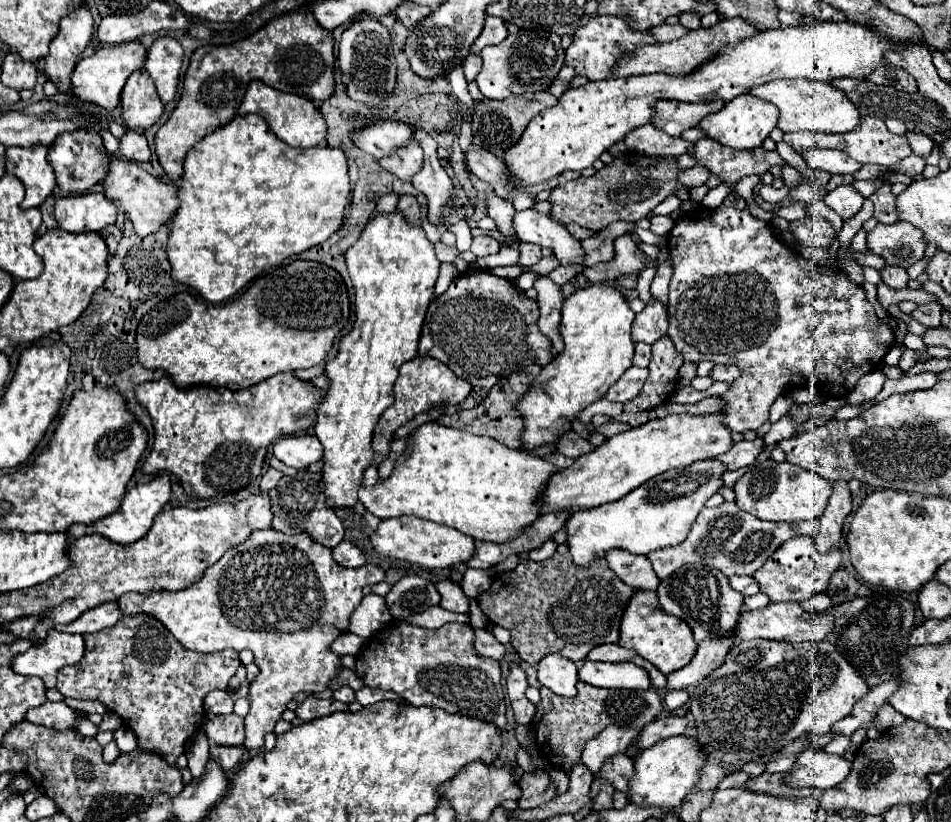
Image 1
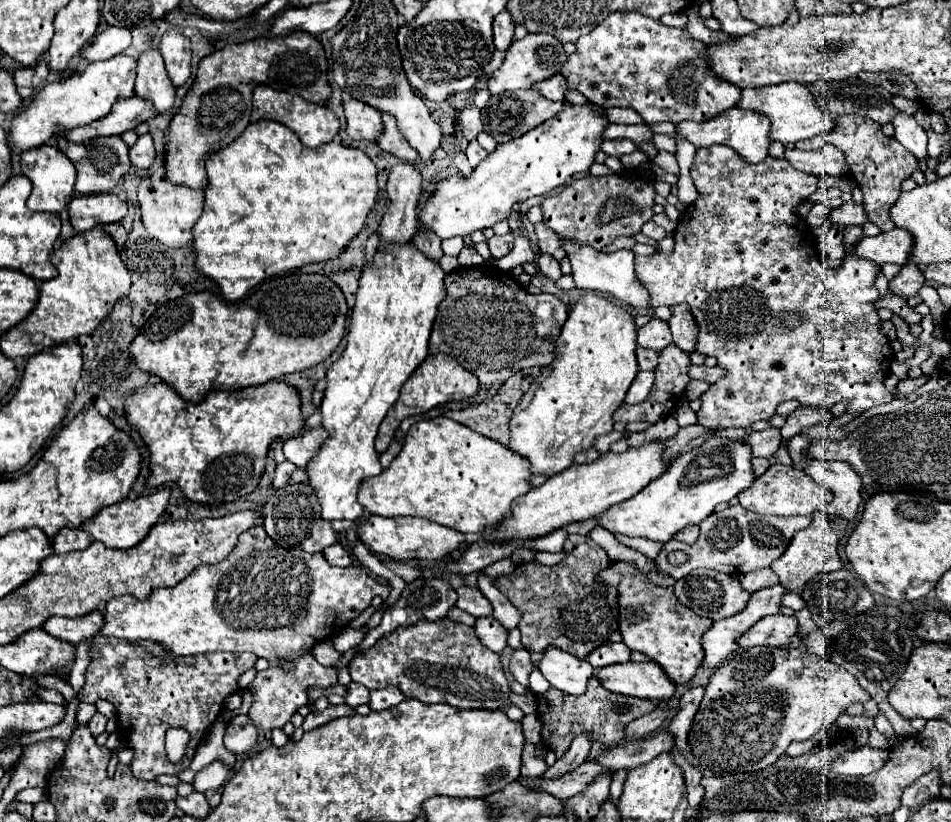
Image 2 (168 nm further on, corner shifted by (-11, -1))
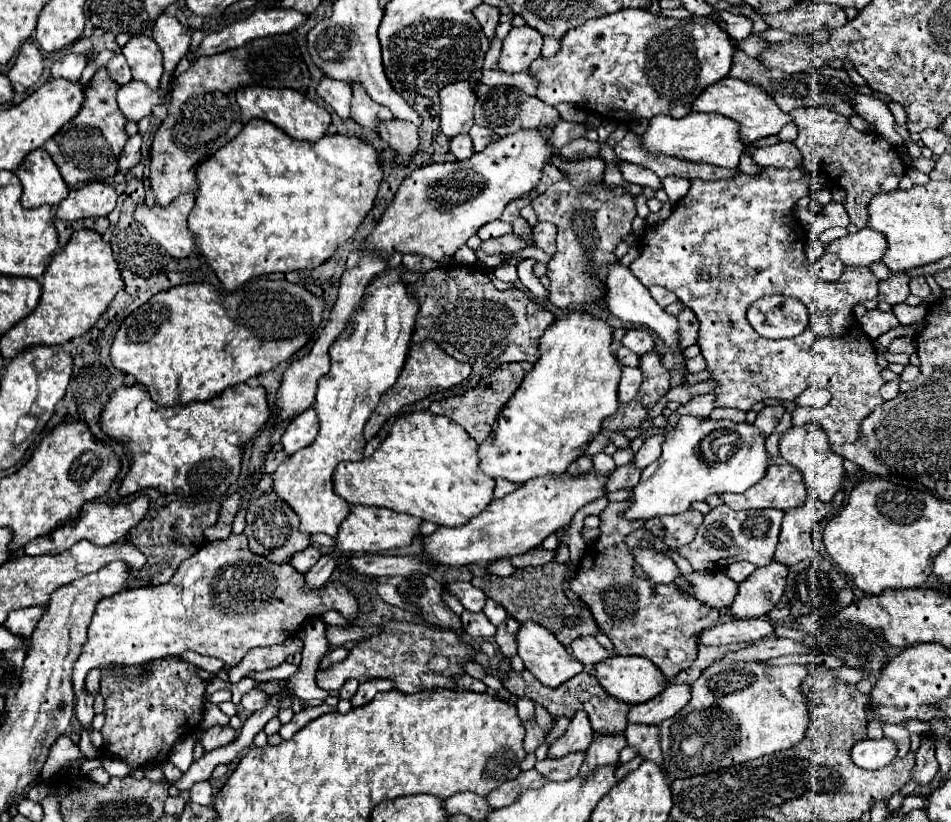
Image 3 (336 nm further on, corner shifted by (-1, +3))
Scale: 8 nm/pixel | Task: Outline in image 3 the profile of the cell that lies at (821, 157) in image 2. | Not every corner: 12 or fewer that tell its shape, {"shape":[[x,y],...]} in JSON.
{"shape":[[793,142],[745,146],[753,162],[773,168],[799,168]]}

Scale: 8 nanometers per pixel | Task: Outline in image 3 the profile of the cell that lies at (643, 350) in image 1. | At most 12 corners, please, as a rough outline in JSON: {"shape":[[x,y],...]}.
{"shape":[[621,346],[615,358],[621,366],[639,366],[639,358]]}

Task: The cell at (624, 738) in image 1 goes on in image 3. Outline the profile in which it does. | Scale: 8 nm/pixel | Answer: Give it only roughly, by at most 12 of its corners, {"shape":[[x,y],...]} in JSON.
{"shape":[[667,684],[653,700],[631,706],[633,724],[661,724],[691,696],[689,684]]}

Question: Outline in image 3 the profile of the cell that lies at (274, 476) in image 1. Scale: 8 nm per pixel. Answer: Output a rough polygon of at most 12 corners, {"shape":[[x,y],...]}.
{"shape":[[271,450],[265,462],[265,474],[273,474],[275,468],[289,454],[283,450]]}

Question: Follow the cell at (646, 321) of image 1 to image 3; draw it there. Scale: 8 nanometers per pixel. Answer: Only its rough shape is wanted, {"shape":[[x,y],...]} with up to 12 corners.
{"shape":[[633,328],[621,344],[637,356],[655,346],[649,330]]}

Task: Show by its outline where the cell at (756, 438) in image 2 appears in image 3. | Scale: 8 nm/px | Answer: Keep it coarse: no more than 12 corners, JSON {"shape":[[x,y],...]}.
{"shape":[[765,406],[755,426],[769,436],[783,416],[783,406]]}

